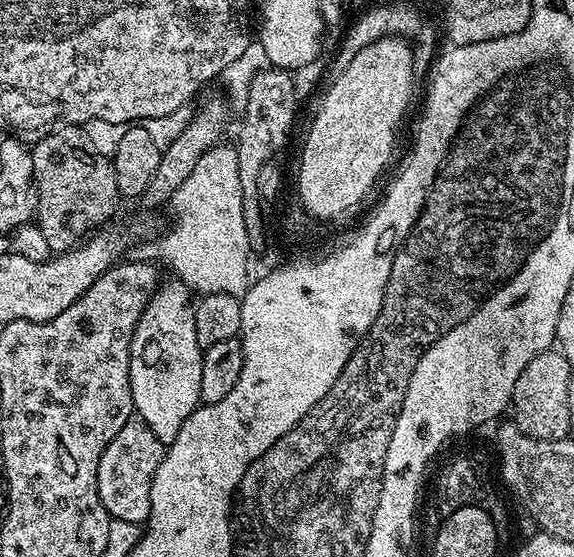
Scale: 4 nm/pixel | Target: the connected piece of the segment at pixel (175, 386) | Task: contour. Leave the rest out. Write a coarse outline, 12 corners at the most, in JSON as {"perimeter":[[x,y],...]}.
{"perimeter":[[164,280],[133,331],[135,413],[164,443],[201,404],[192,291]]}

